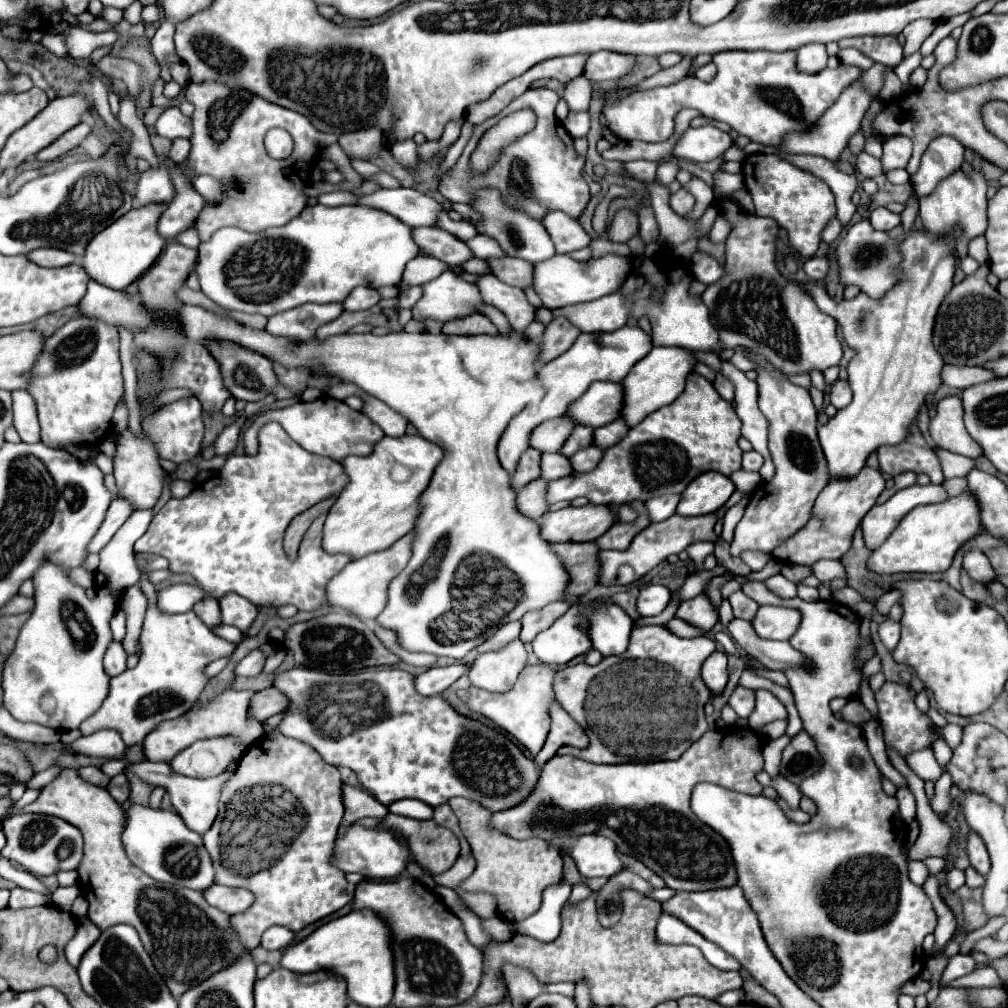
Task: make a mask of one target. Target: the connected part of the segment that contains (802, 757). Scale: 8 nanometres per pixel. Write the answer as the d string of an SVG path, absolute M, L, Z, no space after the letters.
M799 732L783 750L781 758L781 770L779 774L793 782L795 786L801 784L803 778L813 774L821 766L821 758L817 754L817 748L807 732Z

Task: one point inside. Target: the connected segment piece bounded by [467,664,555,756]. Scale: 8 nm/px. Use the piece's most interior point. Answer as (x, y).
(523, 712)

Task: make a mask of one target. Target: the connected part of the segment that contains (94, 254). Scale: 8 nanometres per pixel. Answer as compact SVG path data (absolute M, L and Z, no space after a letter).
M159 204L133 208L119 220L109 224L105 230L101 230L97 236L93 236L81 260L81 266L89 274L89 278L113 290L125 290L131 282L135 282L155 262L155 258L161 254L161 248L165 246L165 240L155 232L157 218L163 208L165 206Z

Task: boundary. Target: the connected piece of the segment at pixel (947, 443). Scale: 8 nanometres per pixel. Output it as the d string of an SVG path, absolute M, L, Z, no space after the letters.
M959 396L943 398L937 404L937 416L929 424L929 432L943 450L969 458L983 456L983 448L971 438L963 424L963 402Z

